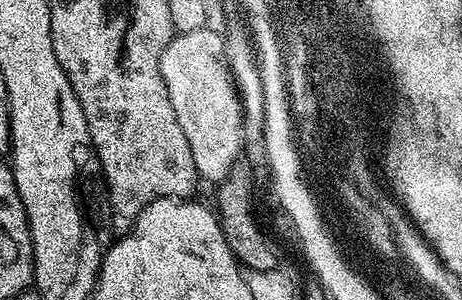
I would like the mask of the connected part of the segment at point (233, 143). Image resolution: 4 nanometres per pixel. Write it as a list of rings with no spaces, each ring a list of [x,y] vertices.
[[[206,28],[189,33],[176,33],[172,42],[162,51],[160,70],[166,83],[166,91],[170,103],[174,107],[174,115],[178,115],[178,124],[186,135],[186,143],[190,143],[190,151],[194,155],[194,167],[201,178],[213,183],[226,179],[230,167],[242,155],[243,139],[243,107],[240,95],[232,74],[229,73],[224,59],[224,37]]]

